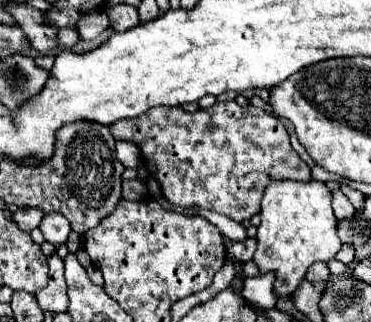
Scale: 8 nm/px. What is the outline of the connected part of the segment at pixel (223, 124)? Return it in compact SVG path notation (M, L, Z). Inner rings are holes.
M227 101L215 103L213 107L199 109L195 113L187 113L183 109L151 109L151 113L135 117L135 121L117 121L109 129L115 141L131 141L141 149L145 169L157 179L163 197L169 203L179 207L211 209L231 217L233 221L245 221L259 213L261 197L271 181L311 181L311 169L305 161L301 165L301 157L293 151L285 125L275 115L269 115L253 105L239 107L235 101ZM209 121L215 121L219 131L209 133Z

